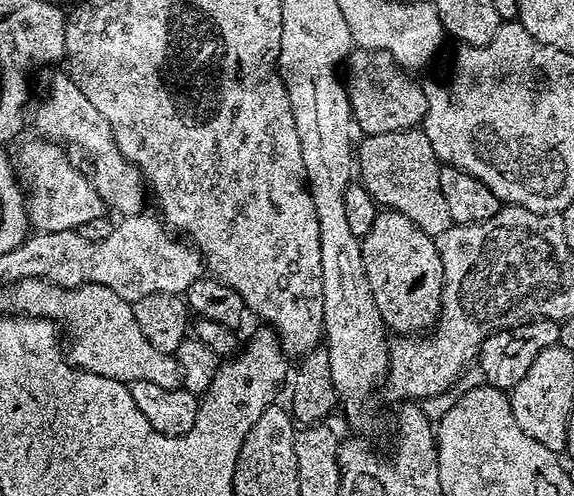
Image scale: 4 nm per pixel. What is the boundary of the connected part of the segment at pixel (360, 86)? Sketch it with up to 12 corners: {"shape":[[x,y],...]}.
{"shape":[[356,47],[347,97],[366,135],[414,129],[425,92],[385,50]]}

